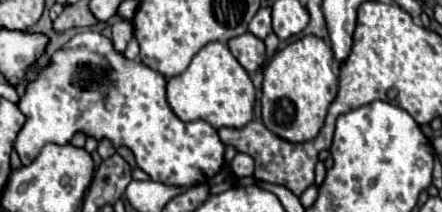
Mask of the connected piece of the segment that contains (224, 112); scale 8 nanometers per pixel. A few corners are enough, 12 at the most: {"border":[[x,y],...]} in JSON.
{"border":[[225,43],[167,81],[181,121],[215,129],[253,117],[255,89]]}

